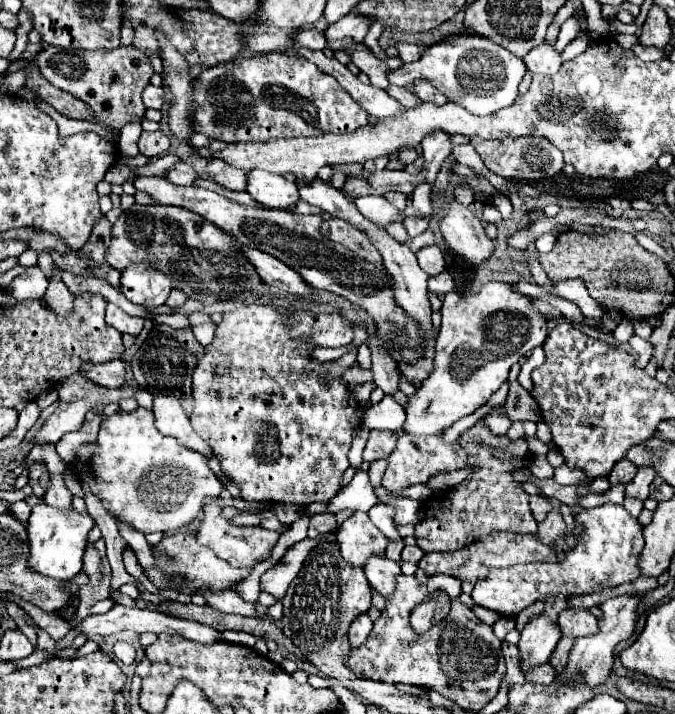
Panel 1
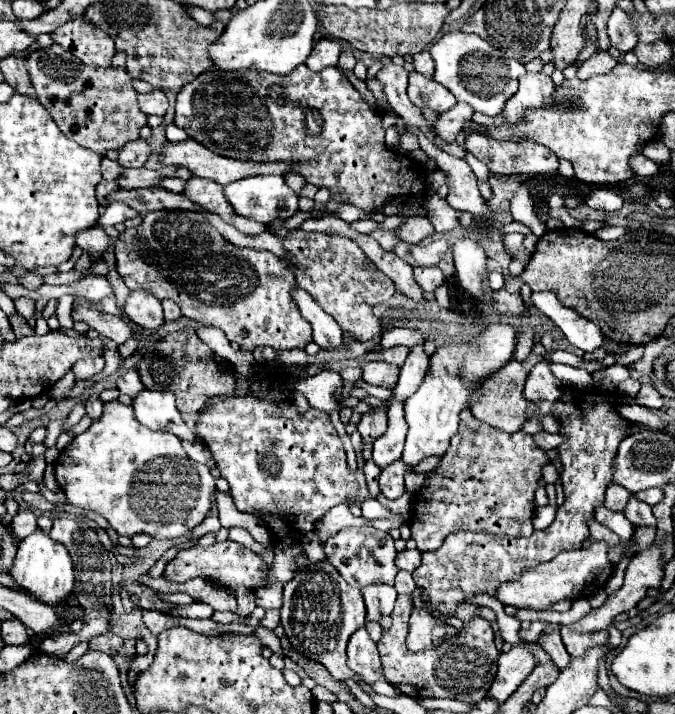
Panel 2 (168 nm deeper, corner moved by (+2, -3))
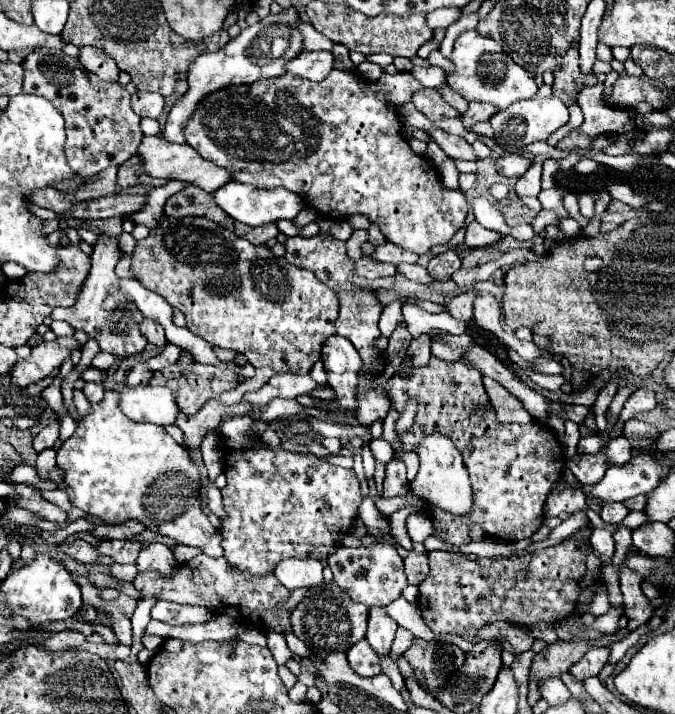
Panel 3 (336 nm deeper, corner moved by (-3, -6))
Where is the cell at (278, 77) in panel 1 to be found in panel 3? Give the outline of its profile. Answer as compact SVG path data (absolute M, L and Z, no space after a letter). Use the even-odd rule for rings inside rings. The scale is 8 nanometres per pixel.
M333 69L321 83L313 83L313 81L307 81L307 79L301 79L301 77L295 77L295 75L281 75L281 77L275 77L275 79L261 79L257 83L251 83L249 87L227 87L227 89L221 89L221 91L215 91L213 95L207 95L193 119L189 119L187 127L185 127L185 139L187 143L199 151L199 155L211 163L215 163L217 167L223 167L227 171L231 171L231 177L239 183L247 183L247 185L253 185L253 187L261 187L261 189L273 189L273 187L285 187L289 189L291 193L295 195L301 195L303 203L315 211L319 211L321 215L339 215L341 219L347 219L351 215L365 215L371 223L375 223L381 233L385 235L387 241L403 247L403 249L409 249L417 255L423 255L427 253L433 245L441 245L441 243L449 243L451 237L463 227L465 223L465 215L469 211L469 203L467 203L467 197L461 189L447 189L443 183L441 183L441 177L437 173L437 169L431 169L429 161L421 155L417 155L407 139L403 137L401 133L401 121L397 117L397 109L405 103L411 101L411 97L421 91L423 85L411 75L411 73L397 73L397 75L387 75L383 73L383 79L379 81L363 81L363 77L359 77L357 73L349 73L349 71L339 71L339 69Z

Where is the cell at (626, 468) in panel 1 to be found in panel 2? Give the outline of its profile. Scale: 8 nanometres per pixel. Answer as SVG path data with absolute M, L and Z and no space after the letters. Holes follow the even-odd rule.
M610 484L606 488L606 500L604 500L604 504L610 510L622 510L624 504L628 502L628 496L630 496L630 492L626 488L622 488L618 484Z

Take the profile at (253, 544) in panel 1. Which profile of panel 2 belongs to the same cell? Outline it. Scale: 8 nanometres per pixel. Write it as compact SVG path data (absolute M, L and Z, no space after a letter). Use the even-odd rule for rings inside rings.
M234 540L216 542L208 548L194 546L194 548L188 548L188 550L180 550L176 554L176 558L166 564L166 570L164 570L164 576L172 582L186 582L190 578L202 576L202 578L208 578L208 580L212 580L220 586L226 586L226 588L234 588L238 584L244 584L244 586L250 586L250 588L266 586L266 574L268 574L268 566L262 560L262 556L252 552L250 548L234 542Z

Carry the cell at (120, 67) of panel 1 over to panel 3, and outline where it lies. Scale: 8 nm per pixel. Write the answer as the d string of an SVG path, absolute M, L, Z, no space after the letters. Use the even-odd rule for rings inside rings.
M35 49L23 59L23 89L25 95L43 95L65 119L65 157L77 175L91 177L109 165L123 165L137 153L141 143L139 115L129 105L129 93L119 83L105 83L97 75L85 71L79 59L53 49Z

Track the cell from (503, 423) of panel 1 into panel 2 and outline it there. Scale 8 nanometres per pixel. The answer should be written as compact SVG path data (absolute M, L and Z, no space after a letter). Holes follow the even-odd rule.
M512 360L508 368L496 372L496 380L484 384L484 400L472 408L472 414L502 432L518 432L526 420L526 376L522 364Z

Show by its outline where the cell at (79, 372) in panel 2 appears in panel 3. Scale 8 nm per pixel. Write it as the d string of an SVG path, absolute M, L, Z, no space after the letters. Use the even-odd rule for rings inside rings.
M97 353L93 357L93 363L91 365L97 367L97 369L101 369L101 371L107 371L107 369L113 367L113 355L109 355L109 353Z

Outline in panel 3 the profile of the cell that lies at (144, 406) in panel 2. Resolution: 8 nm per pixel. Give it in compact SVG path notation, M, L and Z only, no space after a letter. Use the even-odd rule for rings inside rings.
M121 385L115 389L119 393L119 407L121 411L125 411L125 415L133 421L149 421L155 425L171 425L175 423L175 417L179 413L177 403L173 399L173 393L167 387L129 387L129 385Z

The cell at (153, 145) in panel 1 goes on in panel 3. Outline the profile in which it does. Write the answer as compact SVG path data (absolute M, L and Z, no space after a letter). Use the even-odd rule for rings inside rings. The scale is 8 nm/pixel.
M121 165L119 167L119 175L117 175L117 185L123 187L123 189L127 189L127 187L133 187L135 183L137 183L135 171L129 169L129 167L125 167L125 165Z

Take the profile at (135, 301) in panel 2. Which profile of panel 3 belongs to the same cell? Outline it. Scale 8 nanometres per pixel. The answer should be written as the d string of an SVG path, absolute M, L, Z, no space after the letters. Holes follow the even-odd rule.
M145 319L145 321L141 323L141 333L143 333L143 337L145 337L149 343L153 343L153 345L157 345L157 347L165 347L165 343L167 343L165 333L163 333L163 327L161 327L159 323L155 323L153 319Z

